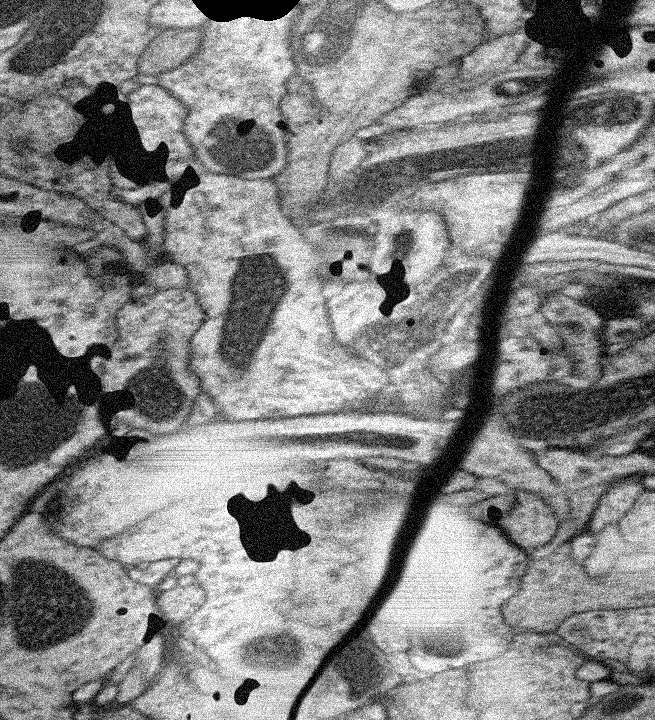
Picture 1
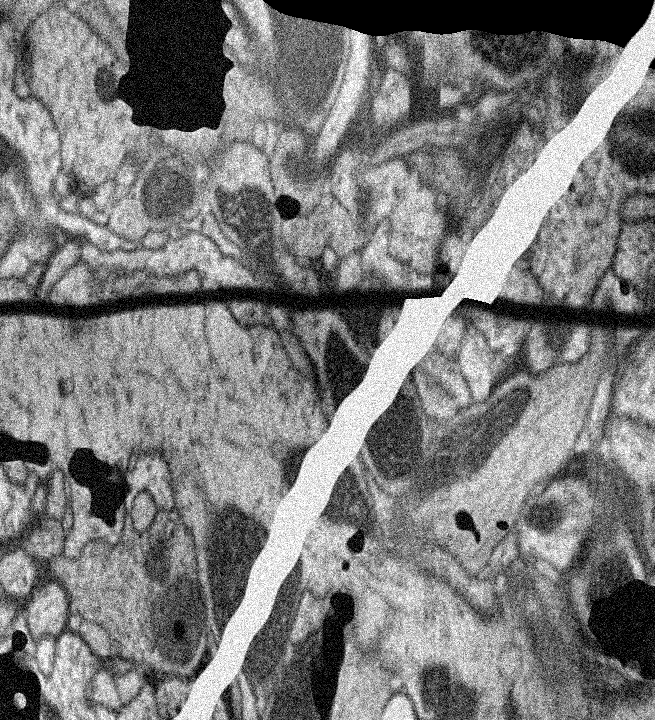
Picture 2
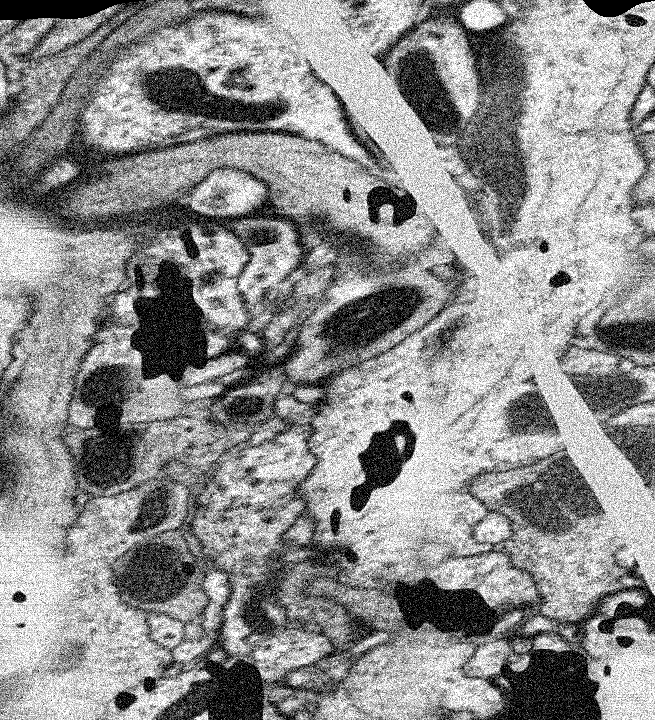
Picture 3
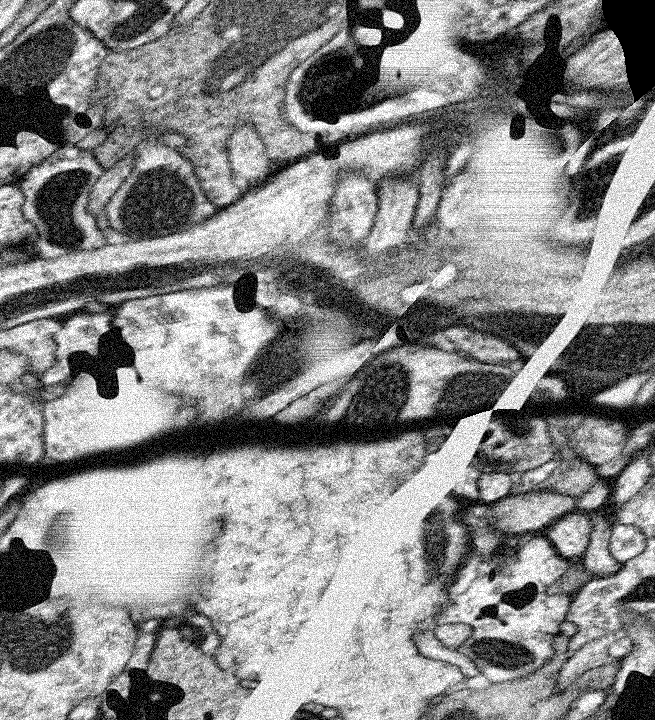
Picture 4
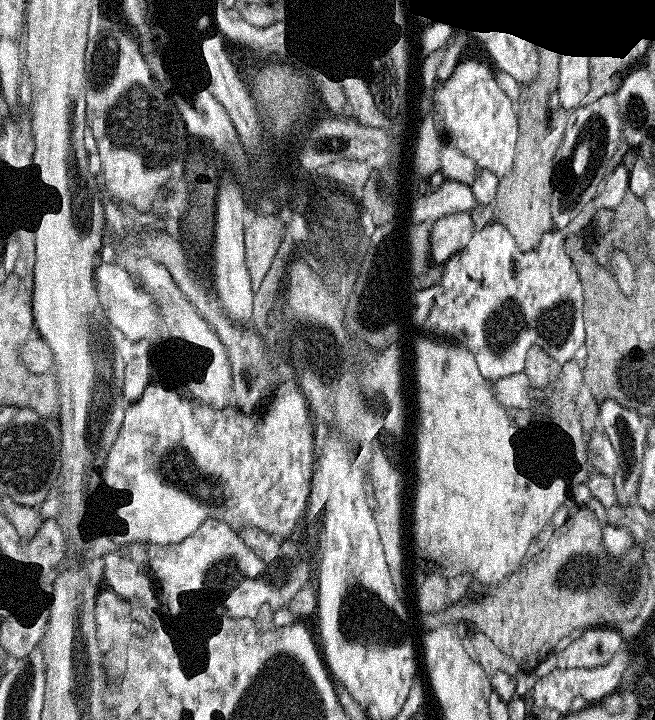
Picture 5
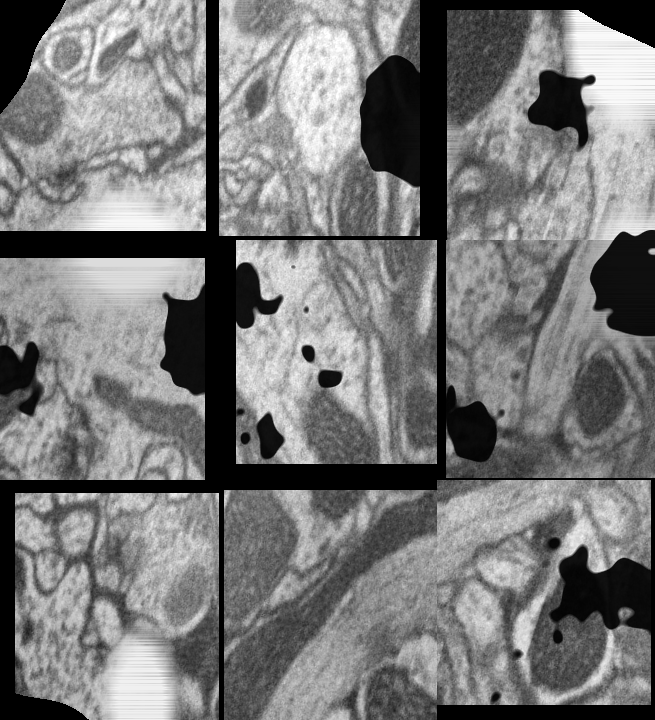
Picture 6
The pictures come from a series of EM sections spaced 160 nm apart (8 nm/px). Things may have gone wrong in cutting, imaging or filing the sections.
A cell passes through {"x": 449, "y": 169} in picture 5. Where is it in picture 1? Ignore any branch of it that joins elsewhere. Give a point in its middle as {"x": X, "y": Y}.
{"x": 609, "y": 541}

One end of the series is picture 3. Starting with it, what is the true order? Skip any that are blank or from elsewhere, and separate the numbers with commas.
3, 2, 6, 4, 5, 1

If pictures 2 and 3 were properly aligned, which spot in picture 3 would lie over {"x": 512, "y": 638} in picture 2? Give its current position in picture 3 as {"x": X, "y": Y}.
{"x": 550, "y": 151}

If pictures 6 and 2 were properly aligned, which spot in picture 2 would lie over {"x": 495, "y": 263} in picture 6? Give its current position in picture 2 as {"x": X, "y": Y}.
{"x": 382, "y": 264}

